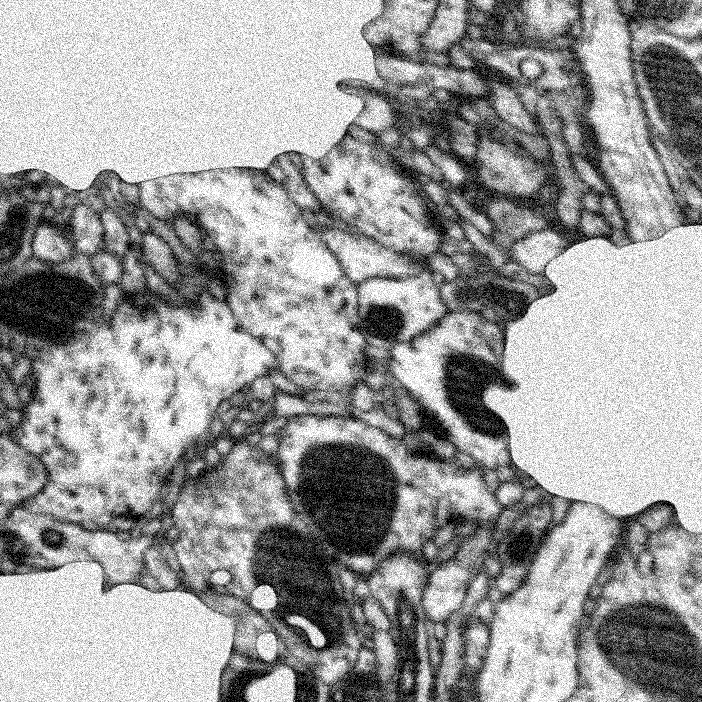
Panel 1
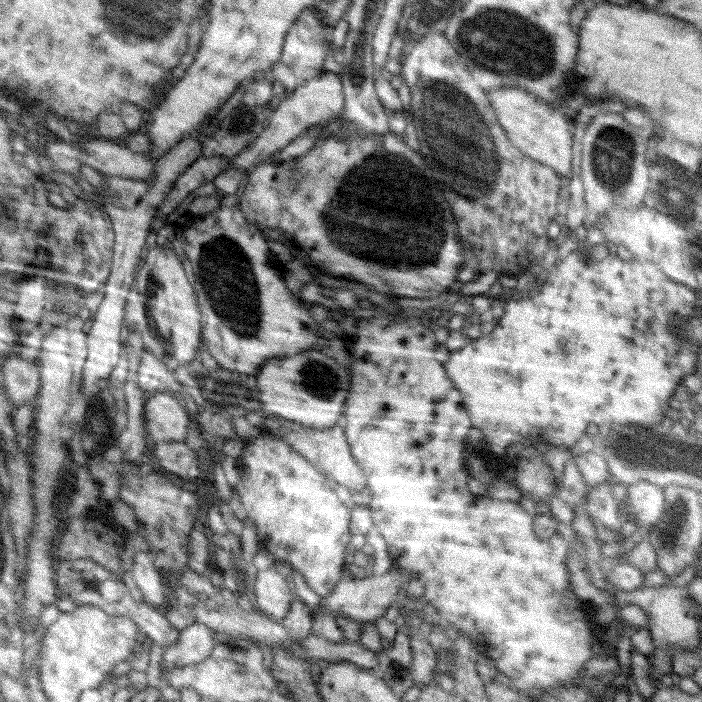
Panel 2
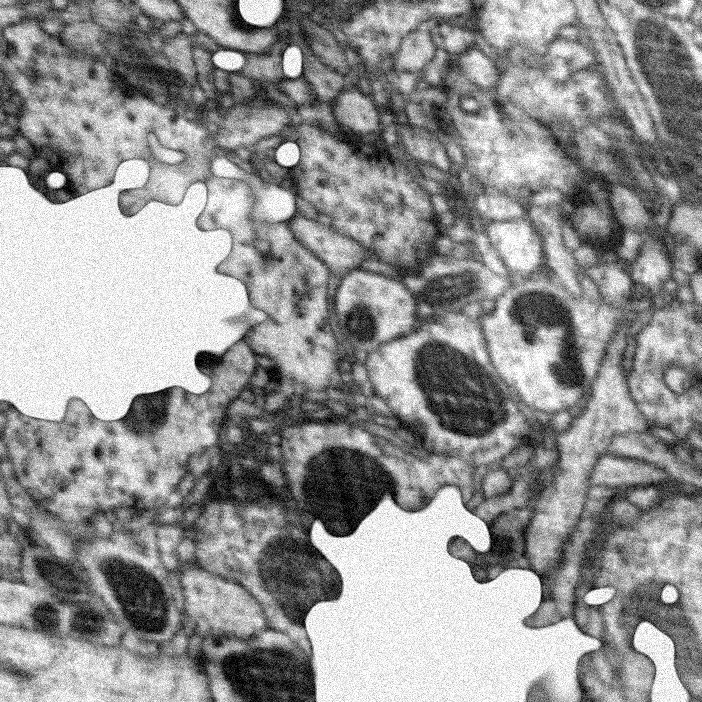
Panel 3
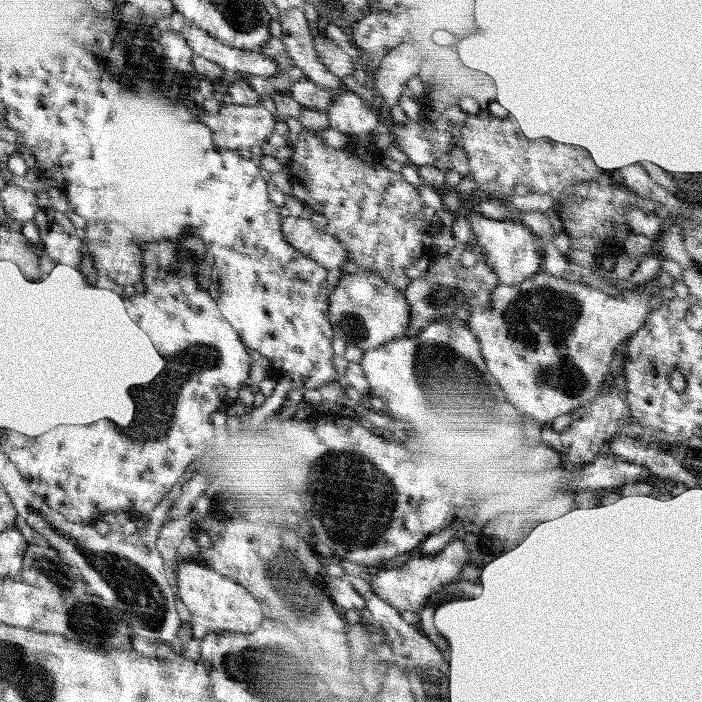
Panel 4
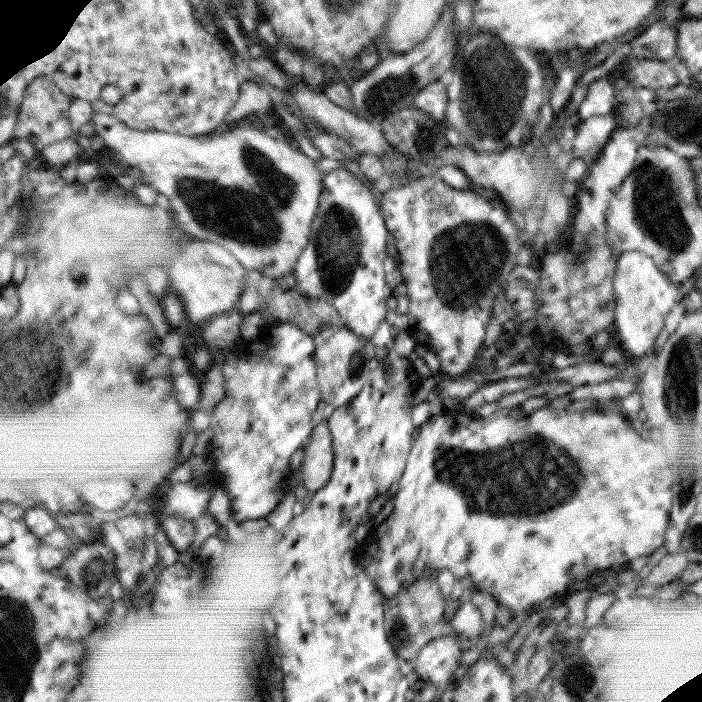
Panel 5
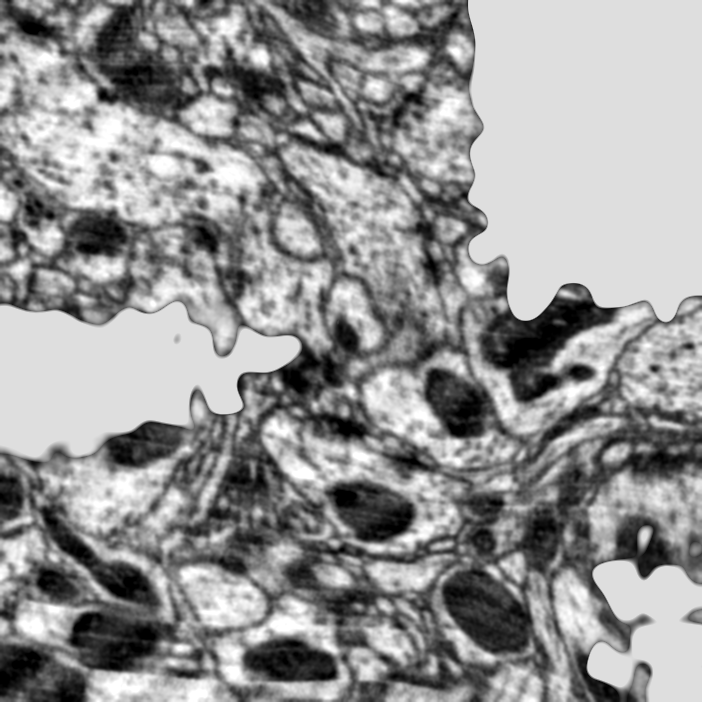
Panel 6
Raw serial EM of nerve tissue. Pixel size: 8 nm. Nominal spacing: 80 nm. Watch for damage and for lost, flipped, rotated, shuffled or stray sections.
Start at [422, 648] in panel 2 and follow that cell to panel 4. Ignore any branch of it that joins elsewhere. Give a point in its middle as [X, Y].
[180, 54]

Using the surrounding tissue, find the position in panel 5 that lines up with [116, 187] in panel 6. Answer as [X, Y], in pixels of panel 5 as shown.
[356, 641]

